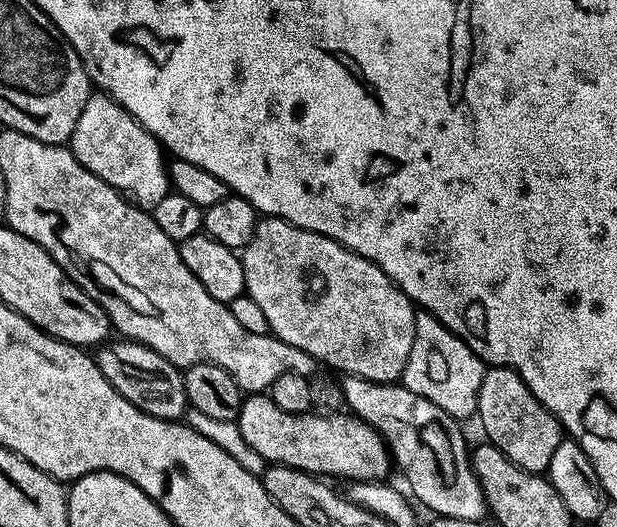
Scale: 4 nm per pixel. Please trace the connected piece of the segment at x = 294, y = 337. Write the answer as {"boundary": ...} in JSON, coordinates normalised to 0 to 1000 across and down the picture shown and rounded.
{"boundary":[[[434,410],[418,412],[410,454],[389,484],[397,558],[433,600],[441,639],[498,668],[515,689],[541,694],[554,712],[574,710],[609,725],[648,719],[673,645],[673,577],[608,499],[530,448]]]}

